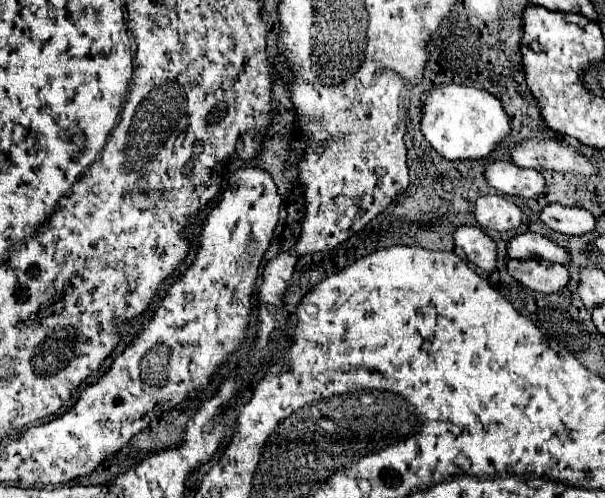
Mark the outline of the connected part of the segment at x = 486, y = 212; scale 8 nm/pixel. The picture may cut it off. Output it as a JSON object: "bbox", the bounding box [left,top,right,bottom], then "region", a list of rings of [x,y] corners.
{"bbox":[476,195,524,231],"region":[[[484,195],[476,201],[476,221],[484,229],[516,231],[524,223],[522,209],[502,195]]]}

